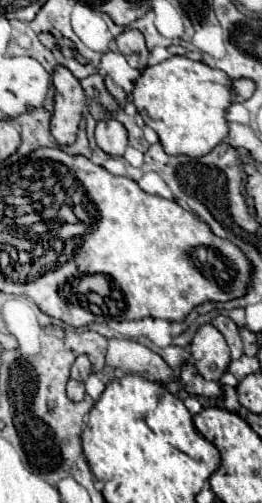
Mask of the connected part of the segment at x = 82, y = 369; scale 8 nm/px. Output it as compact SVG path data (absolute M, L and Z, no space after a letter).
M79 355L73 363L73 369L71 369L71 377L77 379L77 381L85 381L87 377L91 375L91 361L87 355Z

